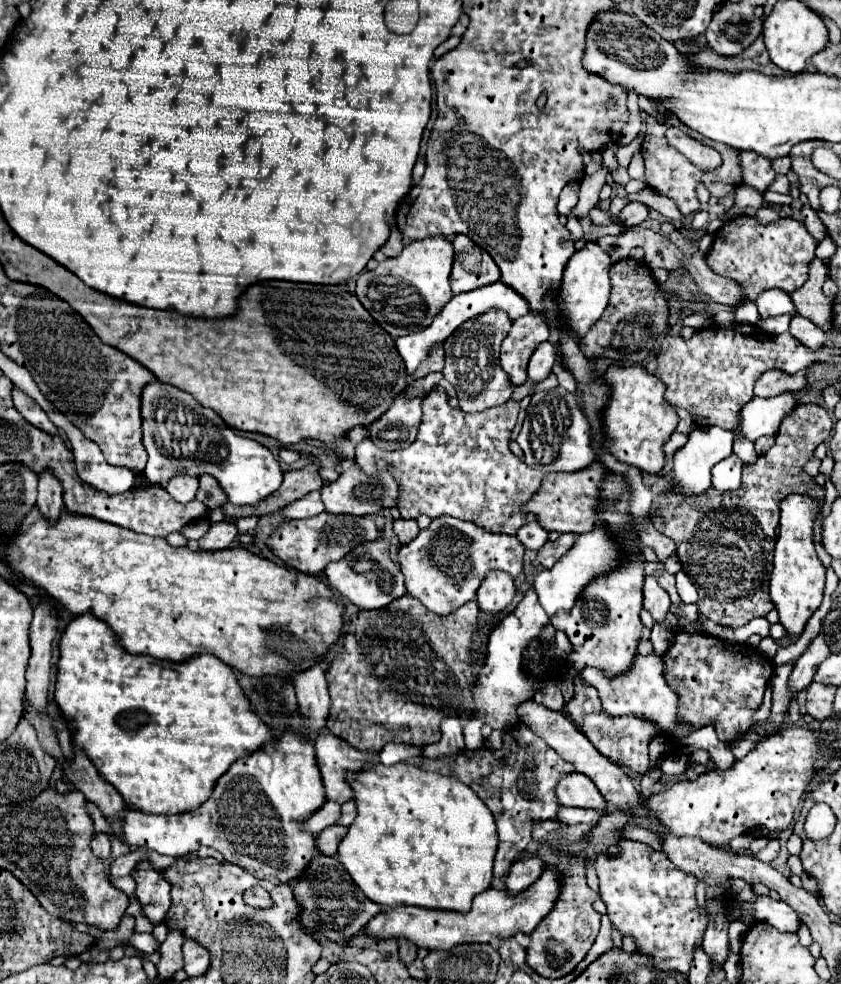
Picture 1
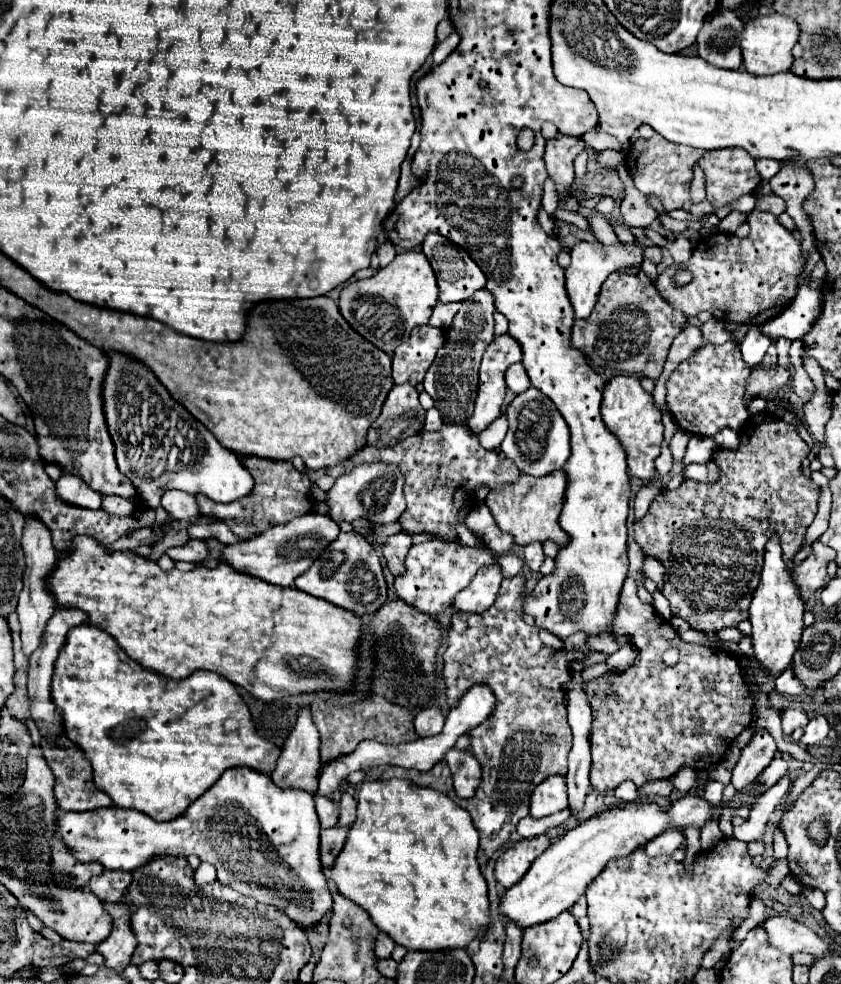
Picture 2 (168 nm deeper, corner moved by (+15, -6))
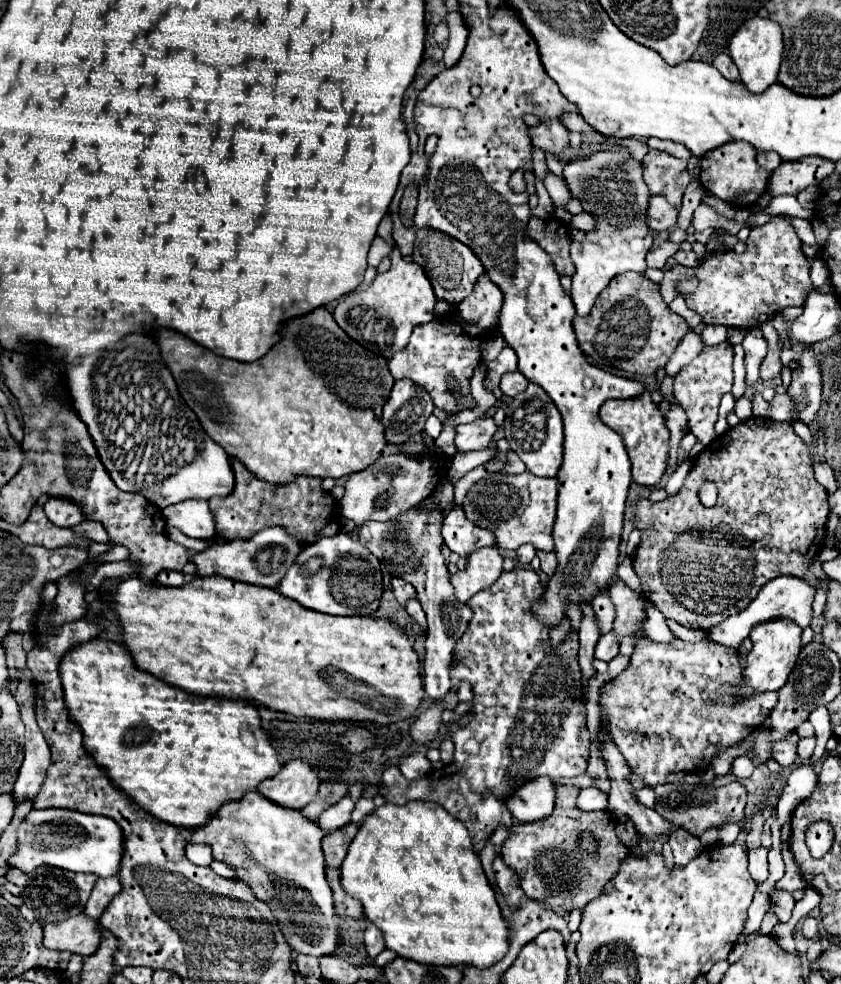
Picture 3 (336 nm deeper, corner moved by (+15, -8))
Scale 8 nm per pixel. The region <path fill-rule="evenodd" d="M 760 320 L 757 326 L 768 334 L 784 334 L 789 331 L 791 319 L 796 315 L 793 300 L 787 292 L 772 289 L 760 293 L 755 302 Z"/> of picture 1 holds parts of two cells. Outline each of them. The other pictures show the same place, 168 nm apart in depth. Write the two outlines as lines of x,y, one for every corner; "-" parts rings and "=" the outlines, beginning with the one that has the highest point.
772,289
760,293
755,304
761,319
781,315
796,315
791,296
783,290
=
781,315
758,320
757,326
768,334
784,334
789,331
791,319
794,315

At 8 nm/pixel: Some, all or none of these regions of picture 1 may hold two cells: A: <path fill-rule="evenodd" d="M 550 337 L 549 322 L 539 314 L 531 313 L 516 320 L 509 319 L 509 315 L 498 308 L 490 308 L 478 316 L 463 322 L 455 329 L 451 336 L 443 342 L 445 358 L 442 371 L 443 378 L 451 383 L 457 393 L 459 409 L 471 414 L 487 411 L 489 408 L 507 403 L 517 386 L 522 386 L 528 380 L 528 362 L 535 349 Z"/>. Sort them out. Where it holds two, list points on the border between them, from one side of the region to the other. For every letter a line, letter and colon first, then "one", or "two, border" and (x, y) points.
A: two, border (512, 320), (510, 328), (500, 344), (498, 363), (506, 374), (508, 381), (514, 387)

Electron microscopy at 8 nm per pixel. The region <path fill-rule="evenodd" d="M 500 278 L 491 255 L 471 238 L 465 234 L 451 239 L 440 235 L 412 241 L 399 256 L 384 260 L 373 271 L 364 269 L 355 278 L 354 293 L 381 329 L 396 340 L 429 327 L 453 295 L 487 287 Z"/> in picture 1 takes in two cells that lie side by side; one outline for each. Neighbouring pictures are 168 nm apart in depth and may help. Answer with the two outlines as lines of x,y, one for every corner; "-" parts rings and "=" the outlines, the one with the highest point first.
456,234
450,241
454,250
450,286
454,295
475,291
500,281
498,265
475,241
465,234
=
433,236
405,245
399,256
379,263
373,271
358,274
355,296
394,340
429,327
439,311
453,298
450,275
454,250
446,236

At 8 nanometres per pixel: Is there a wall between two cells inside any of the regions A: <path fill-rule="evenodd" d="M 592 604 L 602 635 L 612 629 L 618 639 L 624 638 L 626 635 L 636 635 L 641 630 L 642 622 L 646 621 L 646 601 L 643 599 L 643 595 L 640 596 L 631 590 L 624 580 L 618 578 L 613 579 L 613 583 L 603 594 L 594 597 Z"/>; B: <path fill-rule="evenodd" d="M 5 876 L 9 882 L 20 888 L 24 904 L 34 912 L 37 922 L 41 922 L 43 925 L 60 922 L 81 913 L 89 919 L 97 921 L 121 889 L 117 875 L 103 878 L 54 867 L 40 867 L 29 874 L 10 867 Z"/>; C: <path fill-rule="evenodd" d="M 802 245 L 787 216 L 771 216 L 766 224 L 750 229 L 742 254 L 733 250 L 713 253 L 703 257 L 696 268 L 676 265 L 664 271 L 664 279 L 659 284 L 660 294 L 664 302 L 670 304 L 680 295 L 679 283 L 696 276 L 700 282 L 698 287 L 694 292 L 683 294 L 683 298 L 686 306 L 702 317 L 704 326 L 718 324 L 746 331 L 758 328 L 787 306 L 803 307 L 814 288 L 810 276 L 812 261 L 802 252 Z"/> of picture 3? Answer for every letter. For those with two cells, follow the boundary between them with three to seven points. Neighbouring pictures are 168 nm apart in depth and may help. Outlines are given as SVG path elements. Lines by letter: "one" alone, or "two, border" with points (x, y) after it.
A: two, border (605, 590), (611, 599), (615, 612), (613, 628)
B: two, border (98, 877), (84, 904), (83, 913)
C: one

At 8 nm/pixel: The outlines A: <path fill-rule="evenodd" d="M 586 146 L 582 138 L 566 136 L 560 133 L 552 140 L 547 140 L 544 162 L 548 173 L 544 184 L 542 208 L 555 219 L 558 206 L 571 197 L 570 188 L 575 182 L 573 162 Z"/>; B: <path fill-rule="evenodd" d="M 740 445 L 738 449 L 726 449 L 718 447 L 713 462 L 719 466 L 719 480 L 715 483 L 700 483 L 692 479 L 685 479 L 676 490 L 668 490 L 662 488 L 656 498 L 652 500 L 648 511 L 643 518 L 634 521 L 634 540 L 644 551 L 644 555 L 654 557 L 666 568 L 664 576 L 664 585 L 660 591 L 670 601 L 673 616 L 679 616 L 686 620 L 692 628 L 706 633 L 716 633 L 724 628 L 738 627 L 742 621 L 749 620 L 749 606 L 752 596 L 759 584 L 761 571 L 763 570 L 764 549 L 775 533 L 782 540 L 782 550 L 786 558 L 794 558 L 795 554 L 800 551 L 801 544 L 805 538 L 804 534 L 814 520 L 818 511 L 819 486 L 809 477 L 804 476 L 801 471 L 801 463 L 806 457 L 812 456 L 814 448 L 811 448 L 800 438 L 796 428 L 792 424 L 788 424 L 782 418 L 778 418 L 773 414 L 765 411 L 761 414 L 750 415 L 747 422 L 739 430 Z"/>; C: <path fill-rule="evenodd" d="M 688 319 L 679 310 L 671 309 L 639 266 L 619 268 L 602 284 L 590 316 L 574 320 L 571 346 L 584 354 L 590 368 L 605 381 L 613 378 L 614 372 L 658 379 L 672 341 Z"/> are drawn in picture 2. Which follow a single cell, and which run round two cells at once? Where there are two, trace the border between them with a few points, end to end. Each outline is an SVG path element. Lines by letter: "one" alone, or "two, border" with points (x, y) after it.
A: two, border (548, 177), (552, 180), (560, 204)
B: one
C: one

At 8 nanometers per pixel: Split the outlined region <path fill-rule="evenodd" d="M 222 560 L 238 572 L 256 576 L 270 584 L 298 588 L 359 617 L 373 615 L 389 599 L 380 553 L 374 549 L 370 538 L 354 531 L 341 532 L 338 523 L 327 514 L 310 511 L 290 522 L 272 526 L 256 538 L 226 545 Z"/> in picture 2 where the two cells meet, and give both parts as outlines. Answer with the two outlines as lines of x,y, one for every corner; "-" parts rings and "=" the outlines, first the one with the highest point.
310,511
290,522
272,526
256,538
226,545
222,560
238,572
256,576
270,584
293,587
296,578
314,564
340,533
338,523
329,515
=
354,531
341,532
314,564
296,578
293,587
345,608
355,616
373,615
389,599
382,570
380,553
374,549
370,538

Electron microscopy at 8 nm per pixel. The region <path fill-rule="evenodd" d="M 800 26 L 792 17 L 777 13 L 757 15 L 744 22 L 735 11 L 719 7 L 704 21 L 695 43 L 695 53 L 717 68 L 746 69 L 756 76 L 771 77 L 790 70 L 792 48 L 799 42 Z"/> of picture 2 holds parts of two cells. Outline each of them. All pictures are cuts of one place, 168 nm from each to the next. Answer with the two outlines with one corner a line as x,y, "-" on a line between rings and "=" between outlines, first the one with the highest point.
719,7
704,21
695,43
695,53
717,68
739,70
743,67
740,40
745,22
735,11
=
777,13
757,15
745,23
740,40
743,69
756,76
771,77
790,70
793,63
792,48
799,42
800,26
792,17

